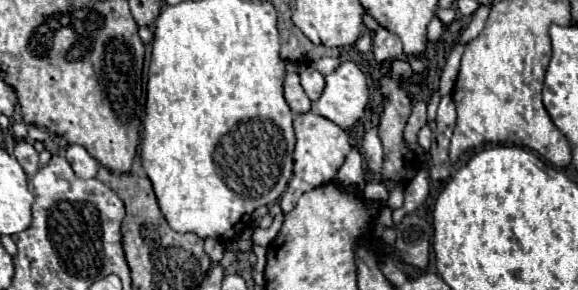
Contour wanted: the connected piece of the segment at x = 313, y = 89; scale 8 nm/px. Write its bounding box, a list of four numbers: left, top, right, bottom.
[300,66,326,100]

